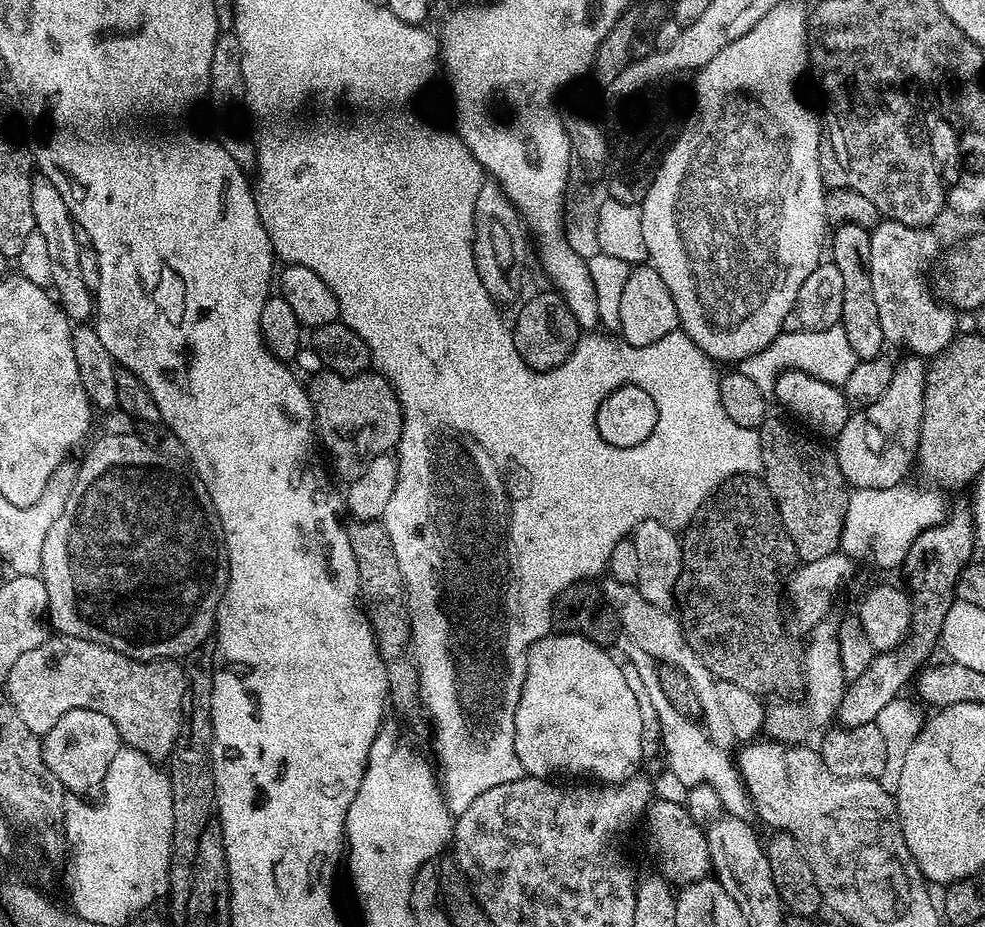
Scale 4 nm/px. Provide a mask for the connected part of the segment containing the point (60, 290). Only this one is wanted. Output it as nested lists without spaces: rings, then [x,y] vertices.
[[[36,178],[33,179],[30,190],[30,207],[34,210],[36,232],[42,234],[42,238],[46,238],[46,247],[50,254],[50,278],[55,299],[69,321],[91,321],[94,316],[94,292],[83,282],[81,265],[78,263],[79,246],[75,238],[77,223],[72,219],[70,210],[66,206],[66,198],[58,194],[58,190],[49,180]]]

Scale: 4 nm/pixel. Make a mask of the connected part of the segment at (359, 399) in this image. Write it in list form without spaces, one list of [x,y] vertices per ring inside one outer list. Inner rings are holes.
[[[320,370],[312,381],[307,381],[306,387],[312,403],[312,414],[316,421],[319,443],[332,455],[332,464],[344,482],[361,478],[374,458],[391,453],[395,449],[402,434],[404,415],[400,409],[396,392],[385,376],[372,370],[359,376],[340,376],[336,372]]]

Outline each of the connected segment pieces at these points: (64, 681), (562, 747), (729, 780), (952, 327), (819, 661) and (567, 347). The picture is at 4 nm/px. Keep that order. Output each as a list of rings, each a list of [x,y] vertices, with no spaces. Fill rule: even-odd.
[[[49,635],[42,646],[34,646],[34,650],[22,654],[10,669],[6,691],[12,703],[11,711],[30,726],[35,736],[43,738],[50,726],[70,710],[98,710],[98,714],[106,714],[106,718],[114,722],[121,741],[127,747],[153,762],[164,762],[171,756],[184,721],[184,669],[175,659],[135,660],[101,644],[73,636]]]
[[[549,634],[532,644],[514,714],[514,750],[527,775],[552,778],[555,772],[589,772],[597,781],[619,782],[637,771],[636,763],[642,760],[638,701],[626,686],[621,665],[604,652],[601,645],[567,634]]]
[[[621,633],[615,643],[615,649],[624,655],[623,659],[634,664],[651,699],[651,703],[658,714],[661,726],[661,751],[666,756],[669,773],[675,777],[677,783],[683,787],[696,787],[698,784],[709,783],[719,793],[723,811],[730,816],[740,816],[740,800],[747,801],[749,793],[743,776],[737,770],[735,763],[730,762],[723,749],[714,745],[705,729],[697,722],[689,719],[674,709],[663,693],[662,684],[658,679],[658,662],[646,653],[638,643],[626,633]]]
[[[887,218],[881,219],[880,223],[871,229],[871,236],[878,234],[892,236],[890,240],[894,244],[892,248],[894,258],[886,262],[892,270],[870,272],[870,282],[874,282],[874,302],[878,306],[878,318],[882,320],[882,334],[885,341],[889,345],[897,344],[898,347],[905,348],[903,350],[905,353],[914,356],[921,358],[936,356],[958,335],[957,313],[947,303],[939,304],[932,297],[932,292],[928,289],[923,274],[920,273],[922,254],[914,250],[914,246],[922,242],[912,242],[910,238],[902,238],[902,226]],[[896,232],[900,234],[900,238],[896,238]]]
[[[825,618],[815,621],[811,626],[812,633],[809,634],[808,645],[804,648],[804,701],[801,704],[776,704],[773,708],[771,705],[764,714],[763,735],[769,741],[785,746],[799,745],[807,741],[804,739],[811,732],[819,733],[825,727],[823,724],[835,717],[844,697],[846,677],[840,657],[838,624],[832,618]]]
[[[555,290],[547,291],[530,297],[528,301],[525,299],[519,305],[521,308],[516,321],[511,321],[510,324],[512,341],[518,354],[537,372],[545,372],[564,364],[582,335],[581,325],[574,318],[570,306],[566,306],[560,293]]]

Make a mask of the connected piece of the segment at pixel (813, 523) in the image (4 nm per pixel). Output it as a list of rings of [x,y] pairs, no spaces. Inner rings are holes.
[[[769,416],[763,421],[759,429],[759,444],[760,453],[762,454],[762,479],[765,481],[767,488],[769,488],[776,505],[778,506],[778,514],[782,514],[782,526],[786,526],[786,534],[790,534],[790,542],[794,542],[794,550],[796,551],[797,557],[803,563],[809,564],[814,562],[818,558],[826,558],[830,554],[834,554],[840,548],[840,539],[842,538],[842,530],[844,529],[844,520],[848,517],[848,492],[840,488],[834,483],[836,480],[842,478],[840,467],[837,464],[835,453],[828,447],[824,448],[822,445],[813,442],[812,439],[792,430],[787,424],[780,418],[775,416]]]

